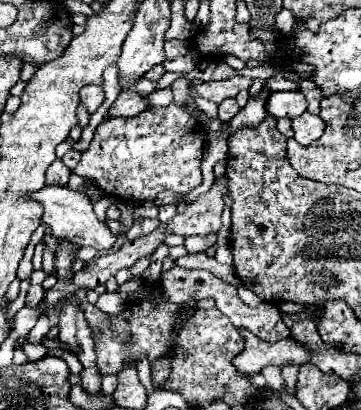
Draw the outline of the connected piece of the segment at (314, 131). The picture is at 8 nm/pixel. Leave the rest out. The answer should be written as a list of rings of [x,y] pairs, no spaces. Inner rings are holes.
[[[302,113],[300,117],[292,119],[292,129],[294,129],[294,139],[300,145],[310,145],[312,141],[322,137],[326,123],[322,121],[320,115],[312,115],[312,113]]]

